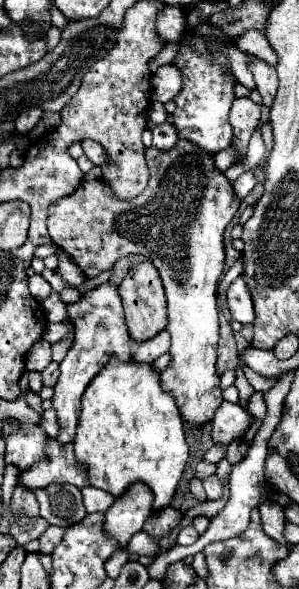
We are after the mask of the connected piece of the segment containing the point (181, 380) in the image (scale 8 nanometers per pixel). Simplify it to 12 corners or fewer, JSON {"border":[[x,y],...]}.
{"border":[[187,141],[145,149],[149,185],[103,179],[49,205],[47,231],[95,277],[157,267],[189,427],[221,405],[223,231],[239,199]]}

